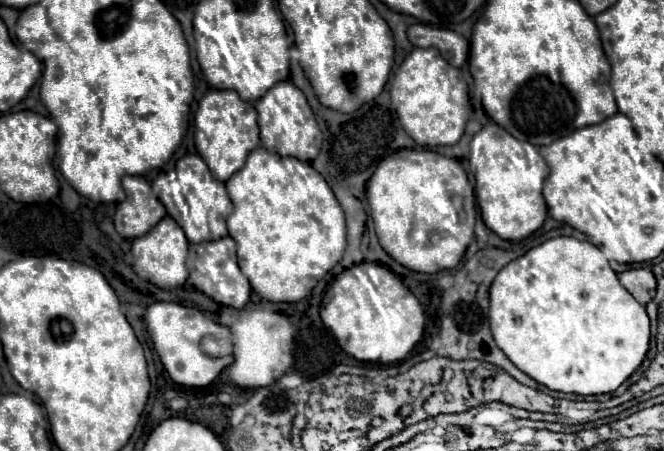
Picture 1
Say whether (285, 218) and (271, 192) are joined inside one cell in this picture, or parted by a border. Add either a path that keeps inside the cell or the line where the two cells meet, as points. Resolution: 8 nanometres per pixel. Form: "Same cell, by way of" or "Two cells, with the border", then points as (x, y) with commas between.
Same cell, by way of (292, 216)

